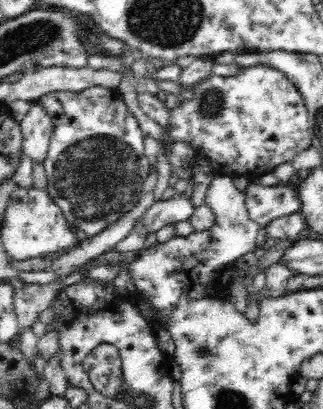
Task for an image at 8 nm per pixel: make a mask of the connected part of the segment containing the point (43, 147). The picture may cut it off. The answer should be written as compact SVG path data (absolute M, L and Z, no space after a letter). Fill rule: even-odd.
M36 101L30 102L28 113L19 123L23 133L22 149L32 163L45 162L53 131L52 119Z

